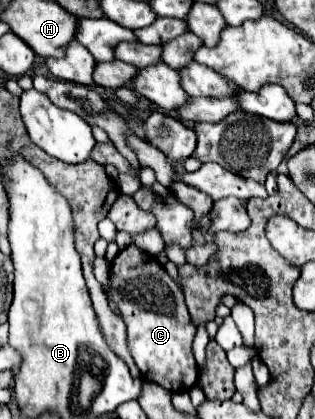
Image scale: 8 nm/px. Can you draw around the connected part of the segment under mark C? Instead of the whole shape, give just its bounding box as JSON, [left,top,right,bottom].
[106,248,198,392]

